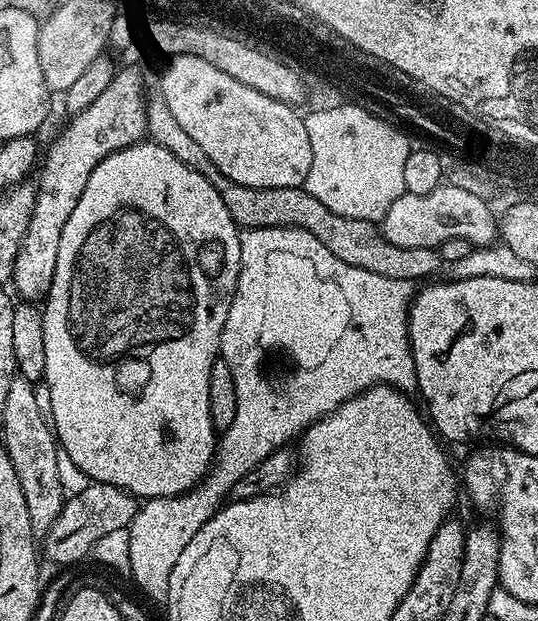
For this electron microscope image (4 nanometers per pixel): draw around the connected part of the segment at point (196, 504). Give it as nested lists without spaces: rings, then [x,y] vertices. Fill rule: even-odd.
[[[249,228],[240,230],[239,240],[241,241],[241,269],[239,270],[239,280],[233,301],[229,305],[229,317],[225,321],[225,329],[219,338],[220,356],[229,365],[229,373],[233,373],[233,385],[237,385],[237,417],[233,417],[233,425],[222,432],[221,438],[217,443],[215,461],[211,464],[210,471],[203,477],[203,482],[192,487],[183,495],[170,495],[164,499],[148,499],[138,508],[136,516],[133,517],[129,533],[129,565],[131,566],[130,578],[135,578],[135,583],[151,599],[166,600],[169,593],[169,573],[173,573],[173,565],[177,565],[177,560],[181,558],[181,553],[193,537],[197,537],[197,529],[201,525],[208,523],[214,517],[216,511],[220,510],[221,504],[230,496],[231,487],[249,469],[261,465],[265,457],[269,457],[275,451],[286,448],[291,438],[302,436],[311,424],[316,423],[318,419],[324,419],[329,413],[333,413],[342,403],[349,401],[360,391],[368,391],[371,387],[380,385],[385,387],[396,387],[397,390],[404,393],[411,393],[419,386],[415,376],[415,366],[413,365],[413,353],[411,352],[411,342],[407,336],[407,315],[411,312],[411,300],[415,297],[417,290],[416,284],[409,280],[393,280],[389,277],[383,277],[378,273],[371,273],[366,269],[361,269],[357,265],[347,265],[340,258],[329,253],[328,249],[313,237],[313,233],[302,231],[299,228]],[[278,347],[283,347],[283,351],[295,355],[295,371],[287,375],[287,379],[267,379],[263,371],[259,371],[259,366],[263,363],[263,355]]]

